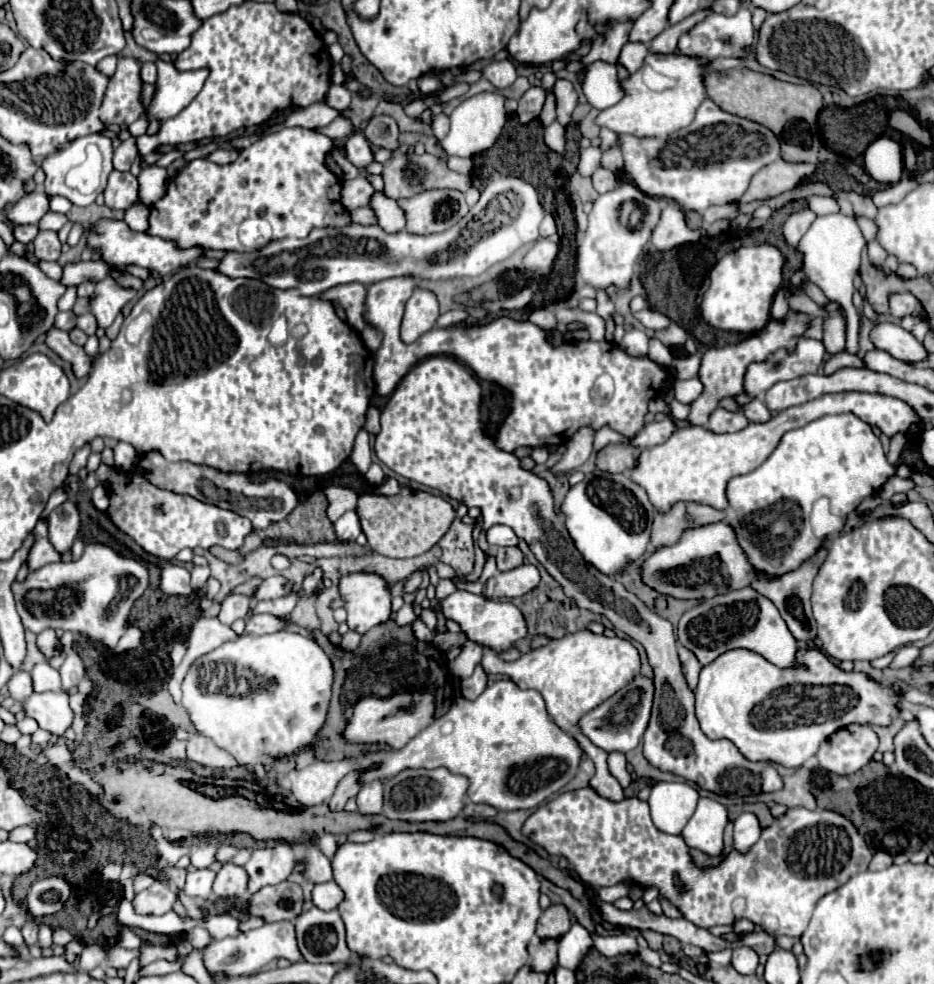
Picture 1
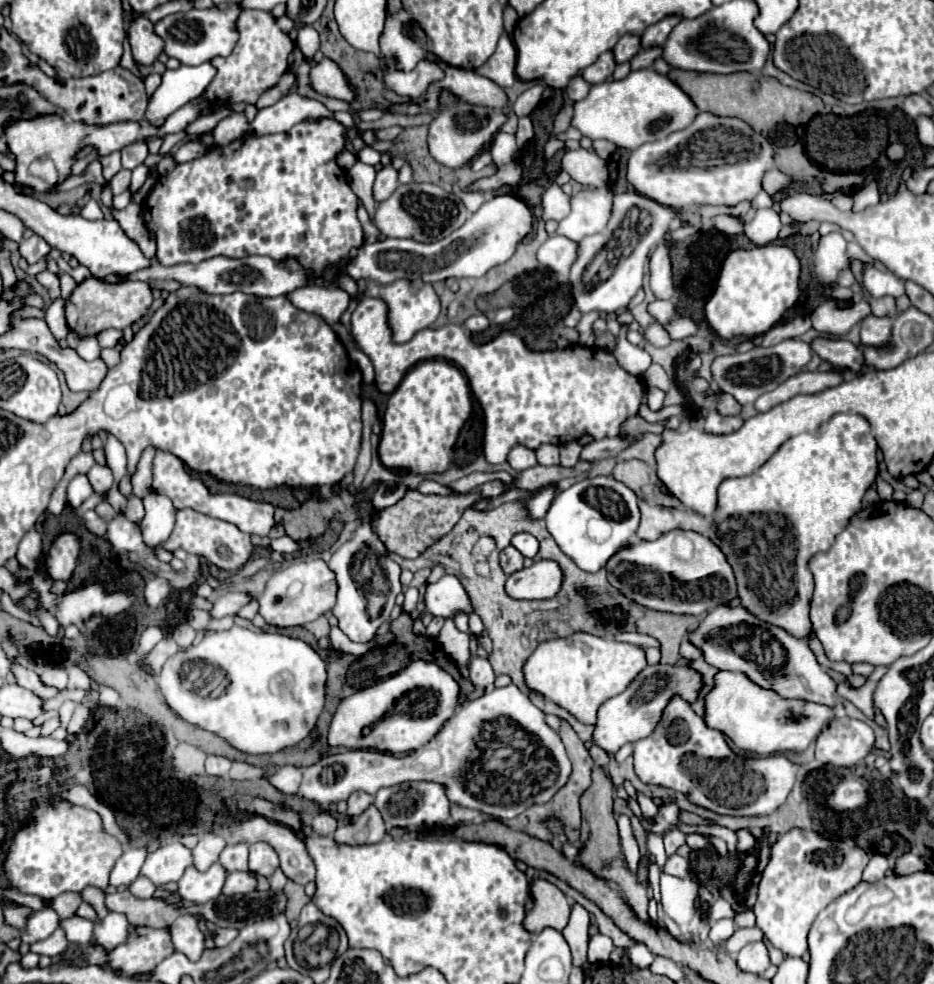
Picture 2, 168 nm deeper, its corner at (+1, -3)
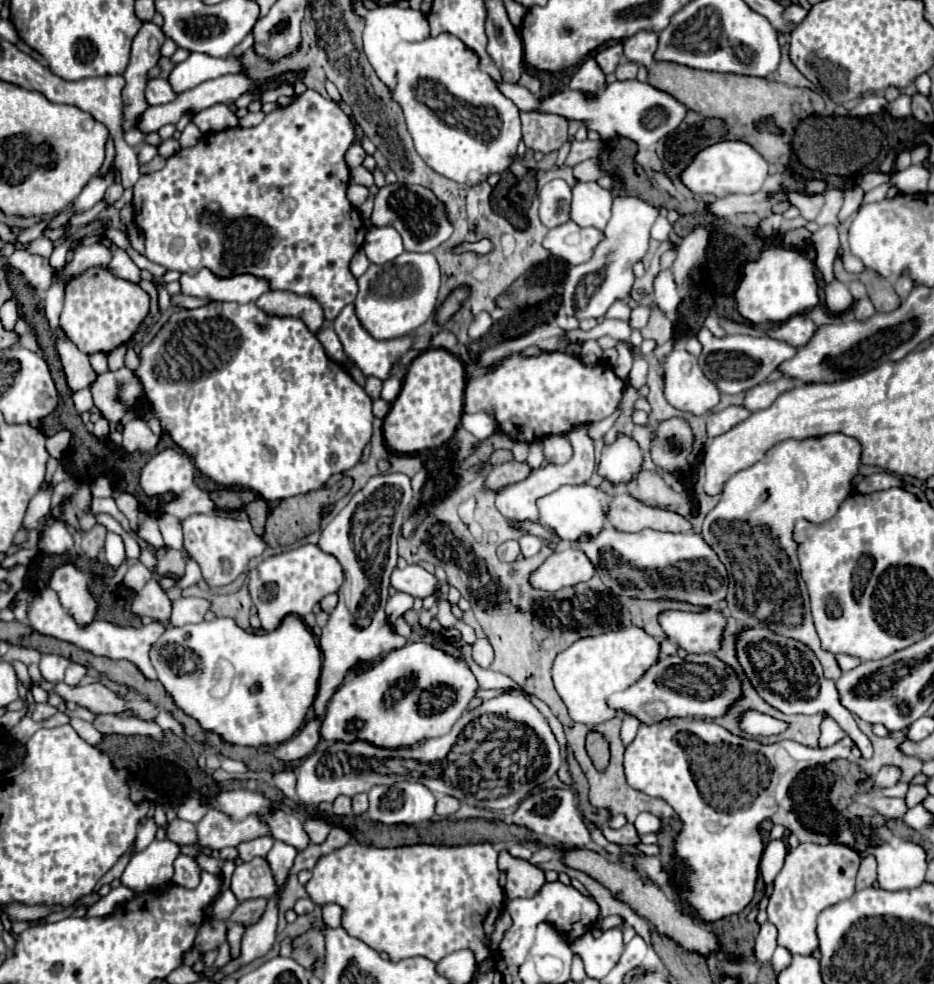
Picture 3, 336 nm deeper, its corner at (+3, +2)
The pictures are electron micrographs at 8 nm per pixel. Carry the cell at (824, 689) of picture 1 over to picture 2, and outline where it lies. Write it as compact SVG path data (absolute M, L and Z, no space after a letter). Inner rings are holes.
M720 671L716 675L716 685L706 697L706 725L712 729L722 731L732 739L732 743L740 751L756 753L756 755L770 755L776 751L804 751L826 727L828 719L832 717L834 709L826 709L826 705L814 705L814 703L804 703L804 701L786 701L778 697L776 693L770 693L768 689L758 689L744 673L730 673L730 671Z

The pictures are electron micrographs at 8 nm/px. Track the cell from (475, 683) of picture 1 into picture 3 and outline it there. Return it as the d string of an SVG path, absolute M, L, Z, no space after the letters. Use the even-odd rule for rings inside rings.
M486 638L474 642L474 646L472 646L472 660L478 666L482 666L482 668L488 668L492 664L494 654L492 654L492 646L490 646L490 642Z

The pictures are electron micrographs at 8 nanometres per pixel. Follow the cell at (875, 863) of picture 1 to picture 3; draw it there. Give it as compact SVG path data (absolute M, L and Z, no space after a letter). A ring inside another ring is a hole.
M868 854L862 858L858 878L856 878L856 890L862 890L862 888L874 886L874 884L876 884L876 858L872 854Z

